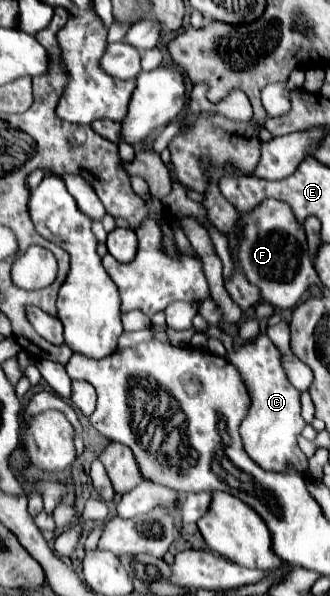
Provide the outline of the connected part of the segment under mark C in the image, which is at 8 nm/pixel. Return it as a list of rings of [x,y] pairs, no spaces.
[[[260,334],[238,352],[232,352],[228,360],[240,372],[240,378],[250,394],[250,408],[246,420],[240,424],[240,436],[246,454],[250,454],[250,458],[266,472],[286,472],[292,466],[300,476],[304,476],[306,462],[306,480],[310,482],[312,474],[308,468],[308,458],[296,444],[298,434],[306,426],[300,416],[300,392],[288,382],[284,370],[280,368],[280,354],[272,340],[266,334]]]

